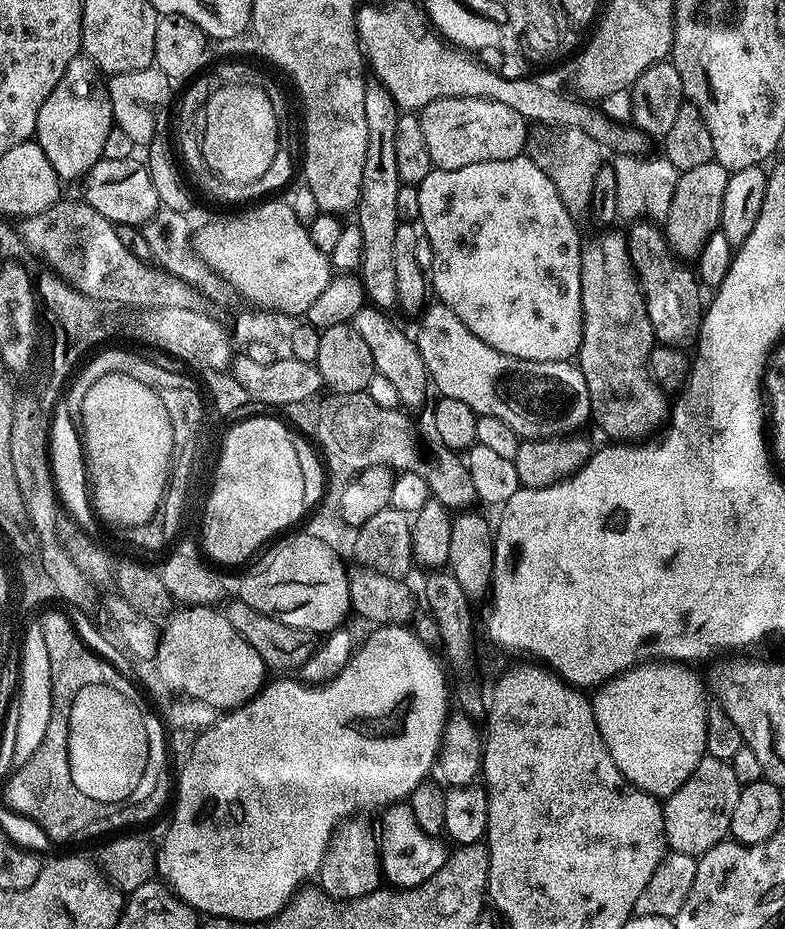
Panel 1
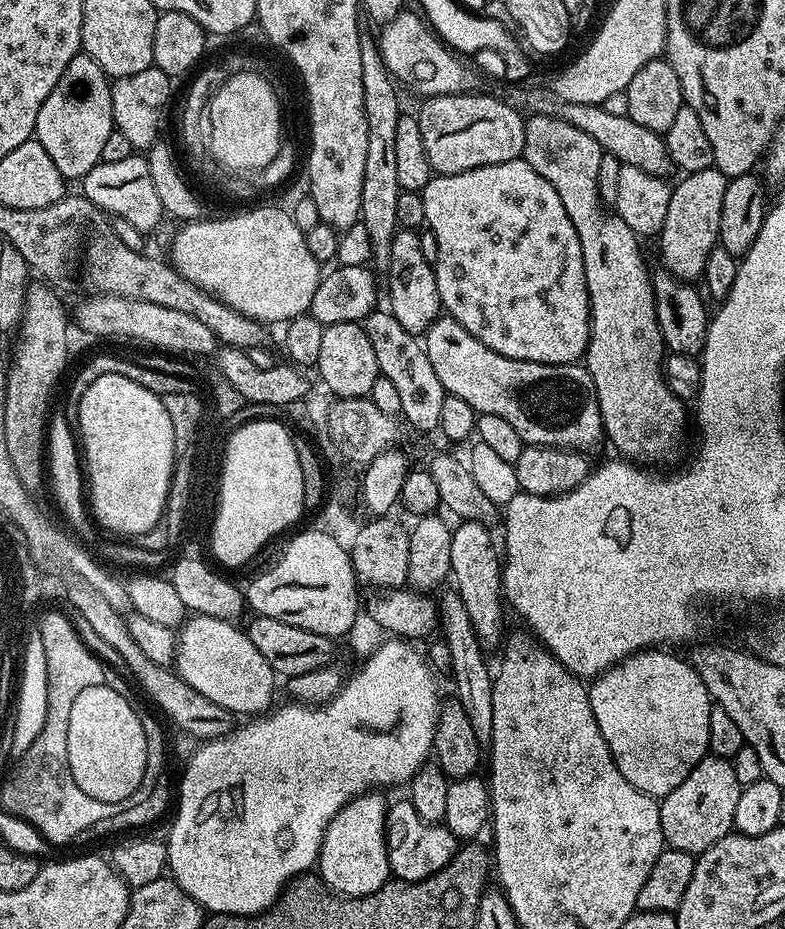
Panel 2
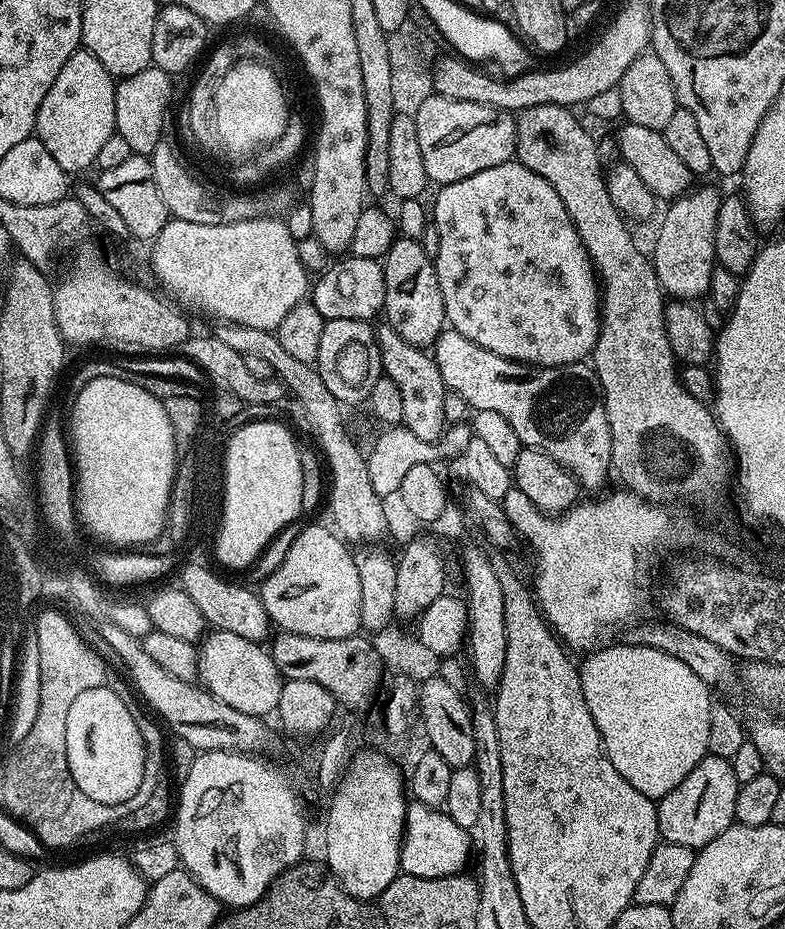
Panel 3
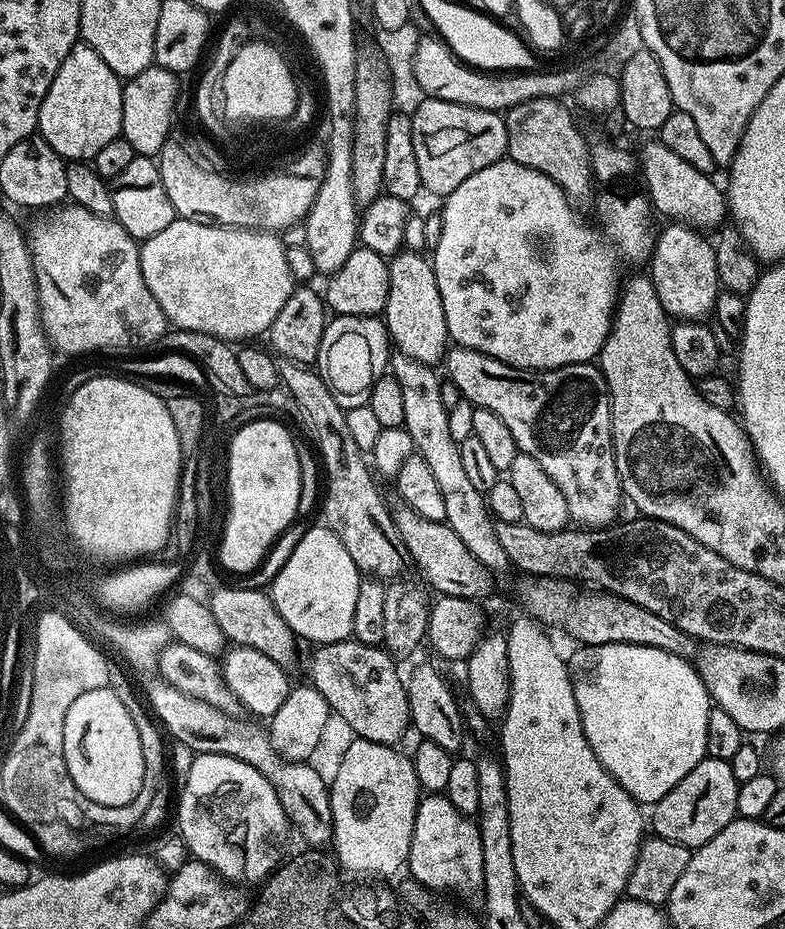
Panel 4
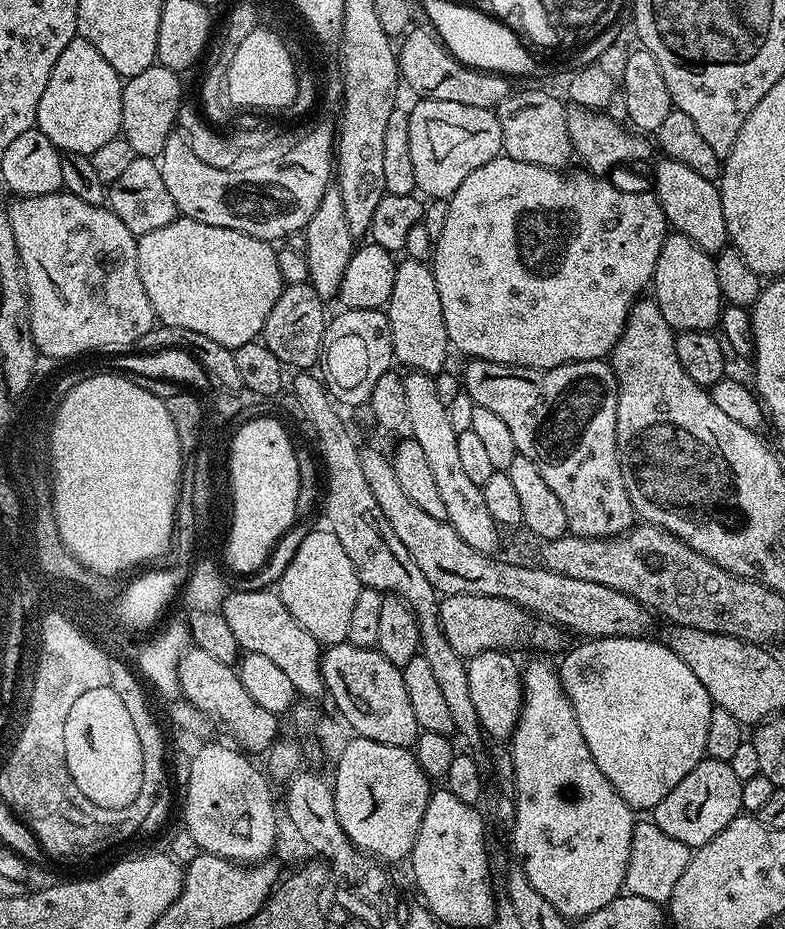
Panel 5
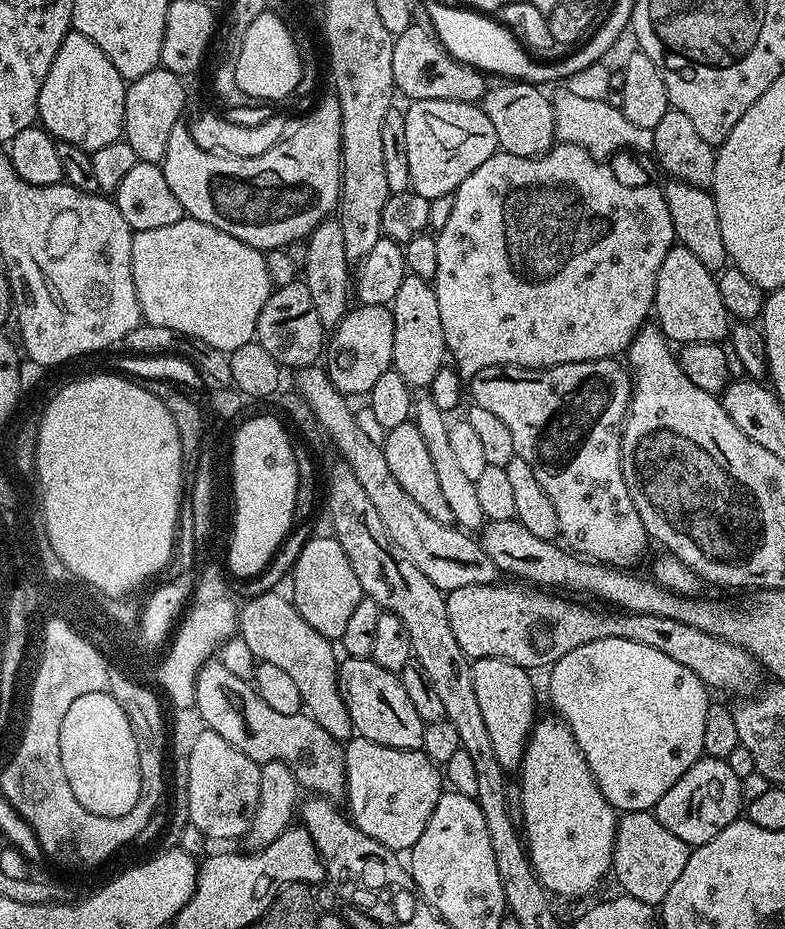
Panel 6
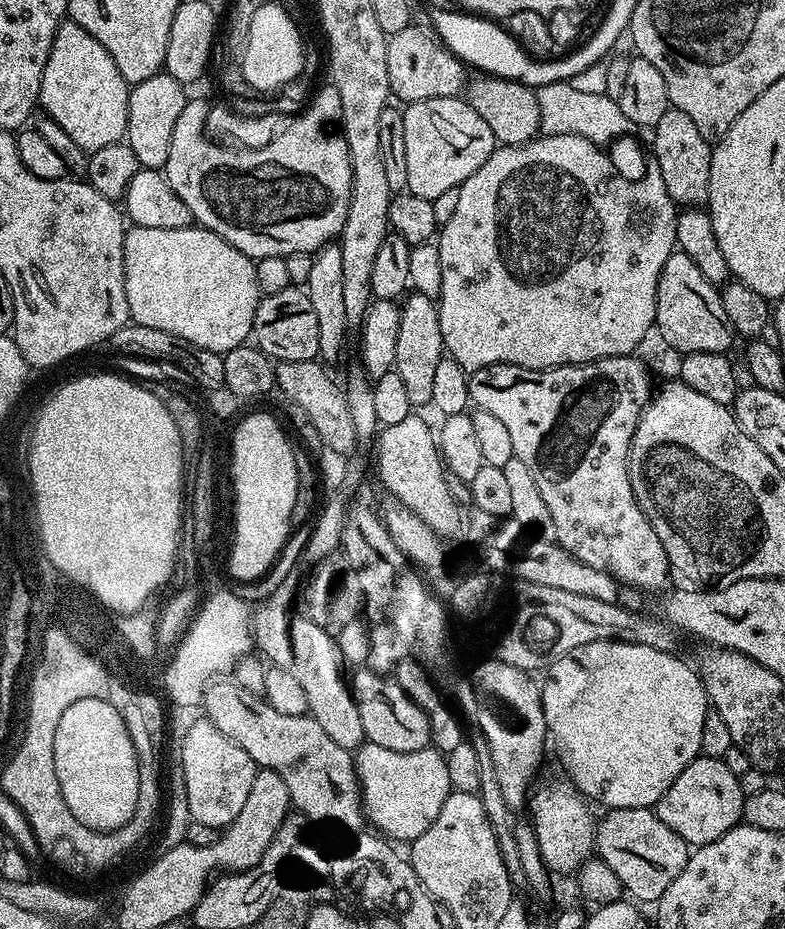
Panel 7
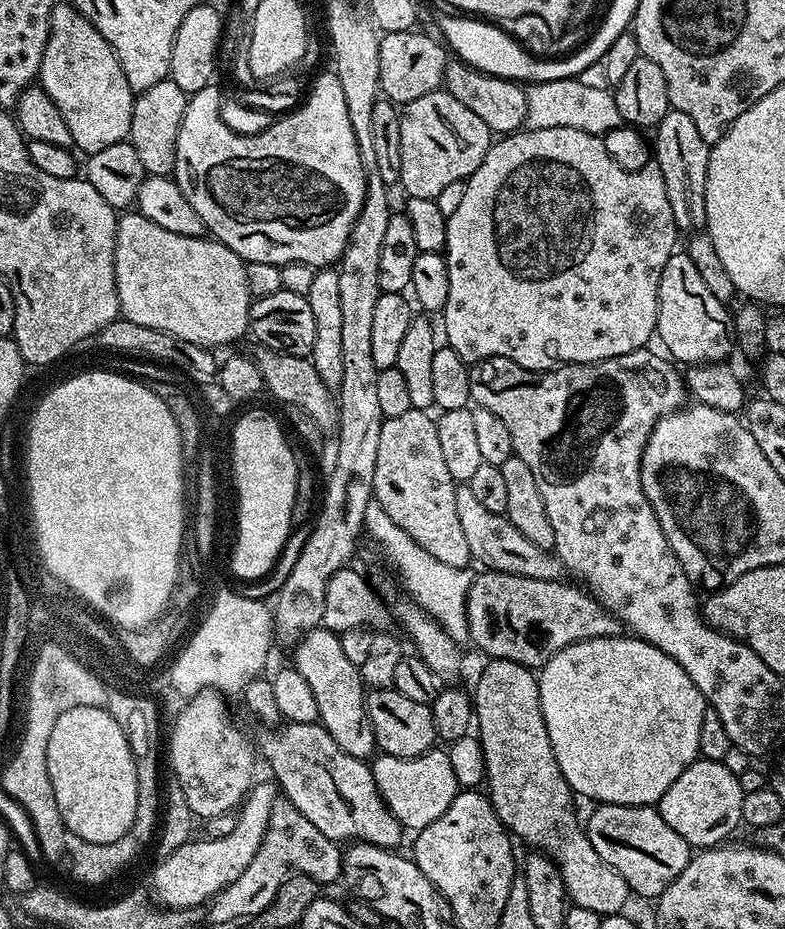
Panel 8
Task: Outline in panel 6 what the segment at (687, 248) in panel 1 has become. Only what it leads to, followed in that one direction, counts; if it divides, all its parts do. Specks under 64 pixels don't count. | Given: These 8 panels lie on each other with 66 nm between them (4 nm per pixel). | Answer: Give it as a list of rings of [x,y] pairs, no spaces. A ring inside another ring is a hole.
[[[673,246],[668,251],[666,258],[662,261],[662,270],[658,270],[654,320],[669,341],[683,346],[690,342],[720,342],[729,335],[730,317],[722,302],[722,294],[718,290],[716,282],[717,277],[708,272],[706,266],[702,266],[702,262],[698,262],[697,256],[690,254],[690,250]]]

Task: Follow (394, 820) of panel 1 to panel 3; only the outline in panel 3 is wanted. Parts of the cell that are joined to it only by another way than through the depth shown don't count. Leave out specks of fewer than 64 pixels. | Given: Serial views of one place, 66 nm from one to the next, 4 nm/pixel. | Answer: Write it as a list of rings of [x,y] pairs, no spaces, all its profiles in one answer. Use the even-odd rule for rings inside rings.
[[[409,803],[404,819],[404,839],[400,842],[400,871],[405,876],[417,876],[418,878],[442,878],[452,876],[455,872],[463,872],[469,866],[468,855],[471,857],[474,845],[469,829],[458,826],[454,818],[450,818],[447,812],[439,808],[428,808],[425,804]]]

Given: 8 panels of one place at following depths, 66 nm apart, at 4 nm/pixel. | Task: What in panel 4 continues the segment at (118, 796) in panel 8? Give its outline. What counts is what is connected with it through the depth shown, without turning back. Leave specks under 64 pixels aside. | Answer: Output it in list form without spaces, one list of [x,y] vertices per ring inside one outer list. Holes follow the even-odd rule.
[[[111,688],[92,690],[74,698],[74,706],[70,706],[66,714],[66,730],[64,731],[64,761],[66,770],[70,770],[70,778],[74,778],[74,786],[86,794],[86,798],[102,806],[125,805],[136,796],[136,788],[140,788],[140,755],[142,742],[138,742],[138,726],[134,726],[134,718],[130,718],[130,710],[122,706],[122,698]]]

